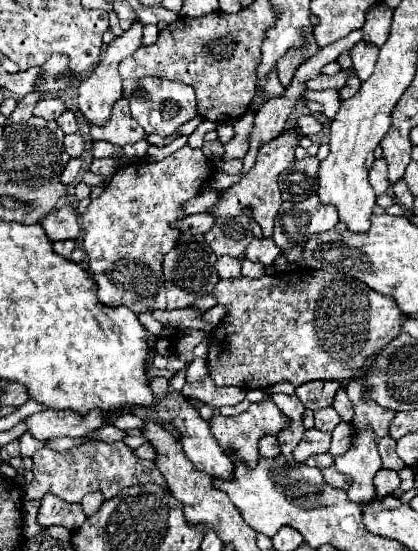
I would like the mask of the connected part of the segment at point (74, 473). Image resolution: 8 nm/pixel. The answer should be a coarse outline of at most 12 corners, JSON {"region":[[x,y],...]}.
{"region":[[124,441],[38,449],[26,499],[80,503],[132,485],[166,487]]}

